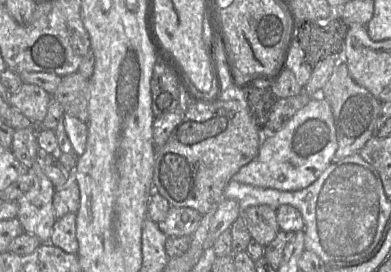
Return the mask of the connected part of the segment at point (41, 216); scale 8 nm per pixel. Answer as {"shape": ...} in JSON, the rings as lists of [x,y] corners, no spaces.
{"shape":[[[40,157],[32,169],[32,186],[17,201],[17,219],[25,232],[36,236],[41,243],[50,242],[56,221],[53,207],[55,187],[41,168]]]}

